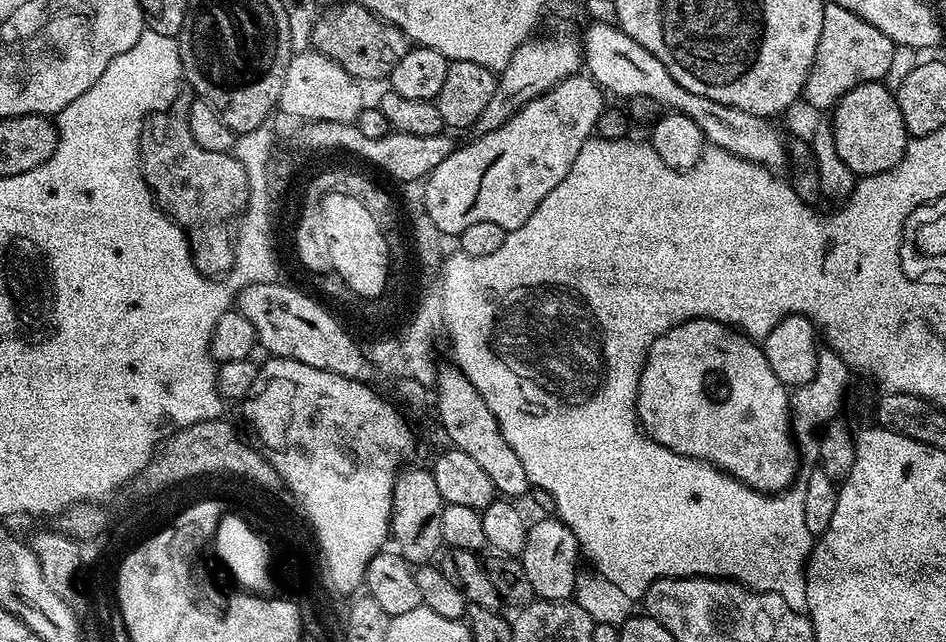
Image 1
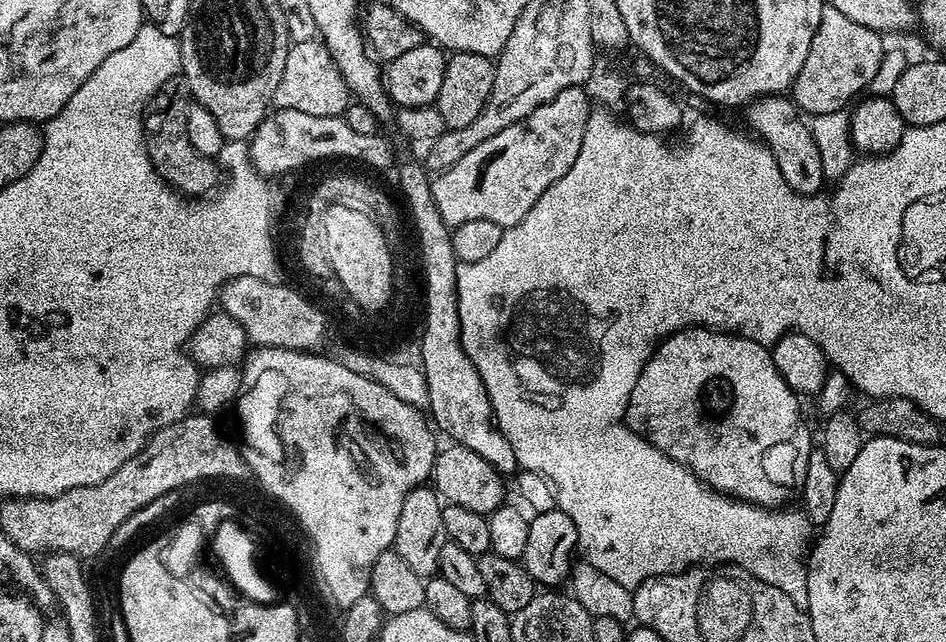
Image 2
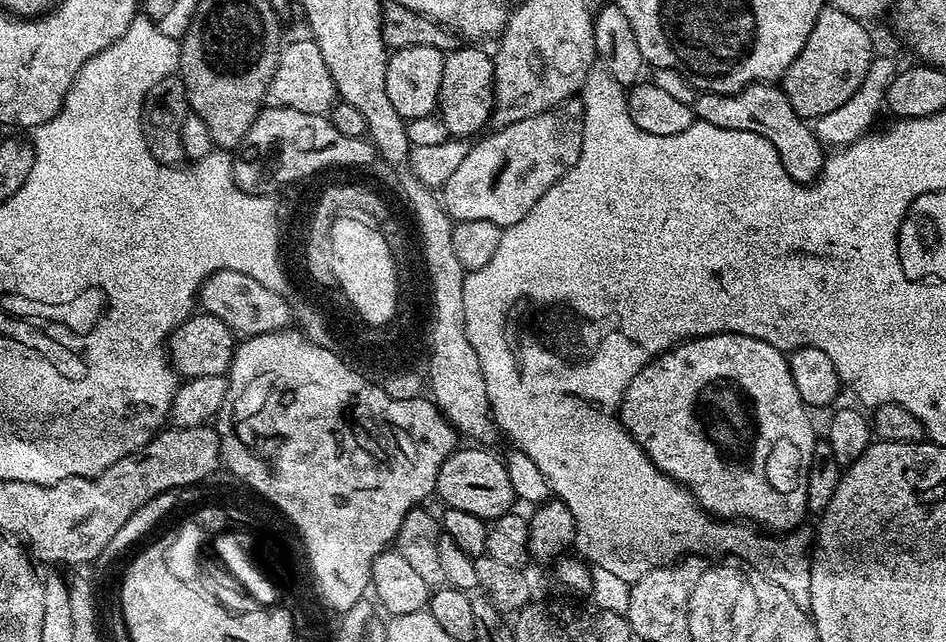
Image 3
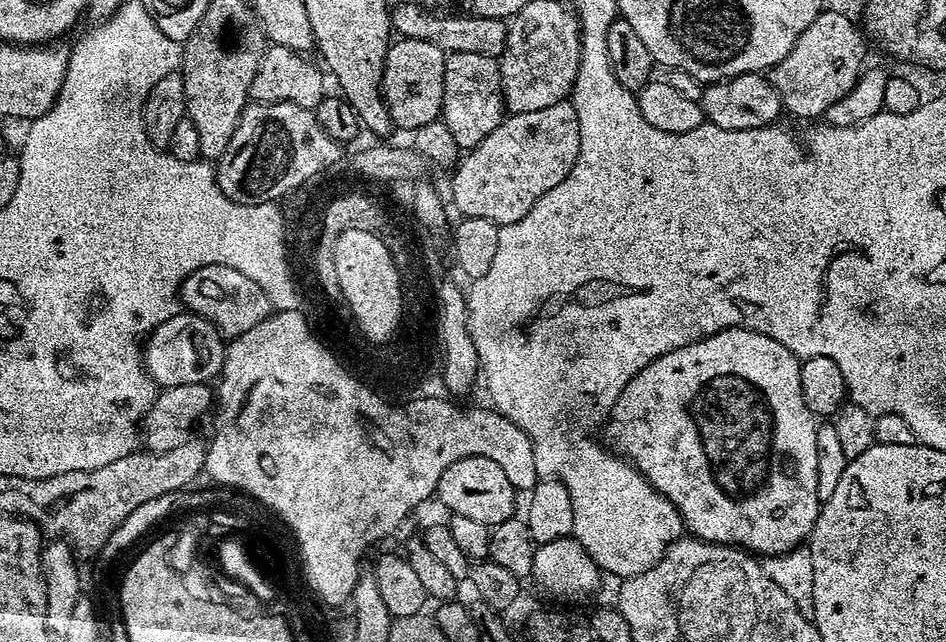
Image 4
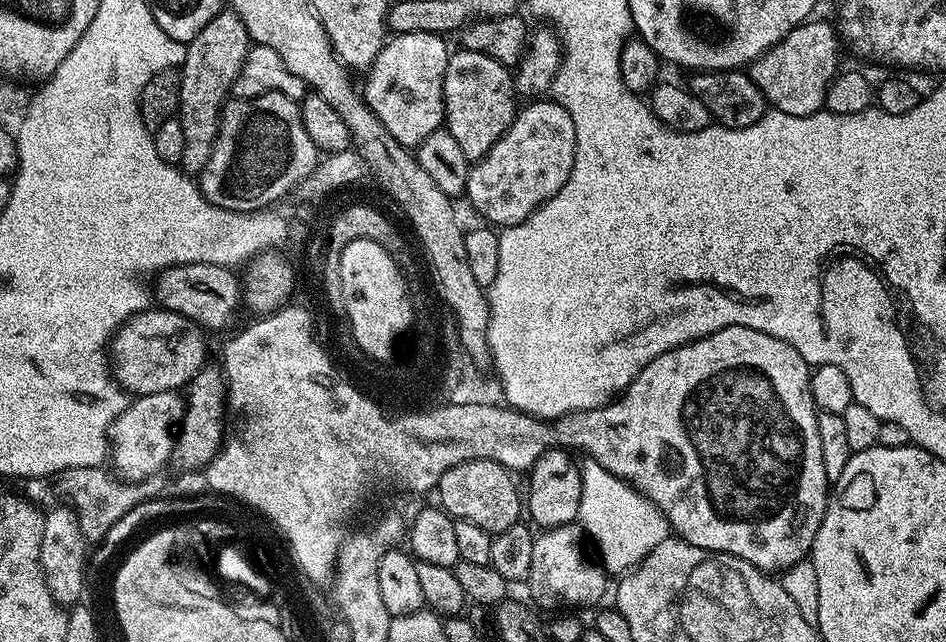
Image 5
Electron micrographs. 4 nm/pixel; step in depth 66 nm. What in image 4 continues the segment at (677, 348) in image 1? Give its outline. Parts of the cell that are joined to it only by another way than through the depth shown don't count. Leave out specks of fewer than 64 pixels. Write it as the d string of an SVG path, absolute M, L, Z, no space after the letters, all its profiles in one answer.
M727 328L718 334L710 334L698 342L690 342L690 346L682 346L678 350L670 350L670 354L654 358L650 366L634 374L634 378L630 378L626 390L622 390L618 402L608 413L603 439L615 455L627 460L676 507L687 531L695 539L710 544L739 546L761 557L780 556L792 548L801 547L807 541L814 530L814 522L820 517L822 507L822 501L818 498L818 420L802 399L801 363L801 357L786 350L782 342L774 342L774 338L766 338L766 334L758 334L749 328Z

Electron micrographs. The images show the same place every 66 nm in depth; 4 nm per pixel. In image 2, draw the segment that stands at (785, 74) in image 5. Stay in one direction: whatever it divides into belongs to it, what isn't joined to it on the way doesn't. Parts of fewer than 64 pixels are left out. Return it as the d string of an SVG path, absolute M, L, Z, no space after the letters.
M825 3L822 22L818 22L818 30L814 30L814 42L810 42L810 54L806 54L806 62L790 89L796 107L812 118L847 109L878 72L886 51L884 40L881 33L846 18L846 14Z

